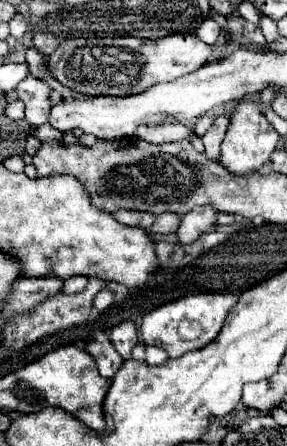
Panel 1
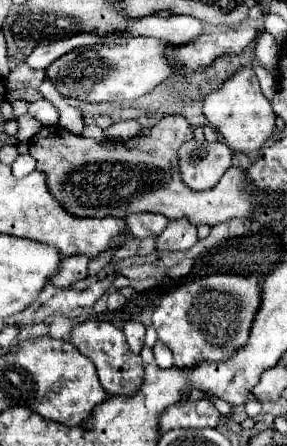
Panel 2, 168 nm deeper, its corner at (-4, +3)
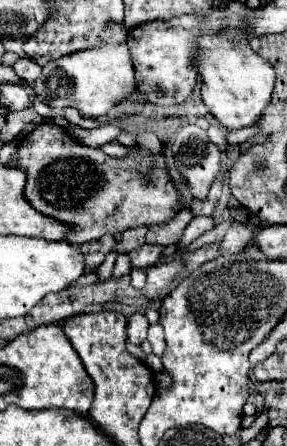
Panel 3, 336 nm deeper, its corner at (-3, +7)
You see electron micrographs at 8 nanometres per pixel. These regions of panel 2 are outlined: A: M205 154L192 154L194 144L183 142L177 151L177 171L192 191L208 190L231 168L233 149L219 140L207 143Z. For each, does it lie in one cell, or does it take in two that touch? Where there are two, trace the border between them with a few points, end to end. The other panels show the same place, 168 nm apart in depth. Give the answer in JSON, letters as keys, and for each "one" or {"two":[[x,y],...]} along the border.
{"A":"one"}

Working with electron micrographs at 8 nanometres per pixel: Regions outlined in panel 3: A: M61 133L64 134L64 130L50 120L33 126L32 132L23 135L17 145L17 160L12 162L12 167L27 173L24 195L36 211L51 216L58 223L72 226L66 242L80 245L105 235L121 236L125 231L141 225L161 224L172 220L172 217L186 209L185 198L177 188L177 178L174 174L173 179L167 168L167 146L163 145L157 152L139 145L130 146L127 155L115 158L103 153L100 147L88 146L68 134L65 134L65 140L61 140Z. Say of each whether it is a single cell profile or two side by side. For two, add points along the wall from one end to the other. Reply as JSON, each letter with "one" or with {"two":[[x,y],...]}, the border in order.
{"A":"one"}

